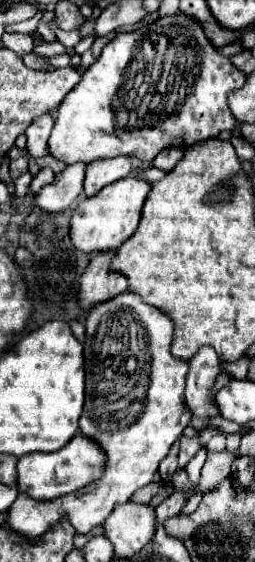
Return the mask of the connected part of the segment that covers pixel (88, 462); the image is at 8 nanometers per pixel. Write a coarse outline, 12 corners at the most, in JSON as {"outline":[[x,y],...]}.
{"outline":[[76,435],[18,459],[18,491],[56,499],[102,477],[106,453]]}

